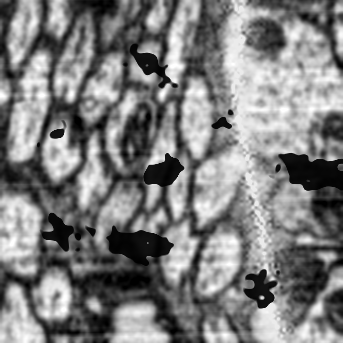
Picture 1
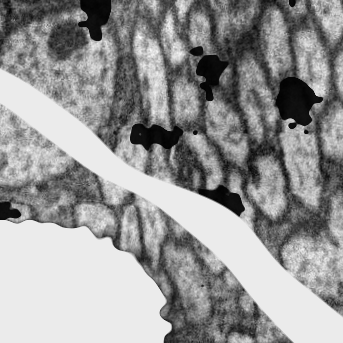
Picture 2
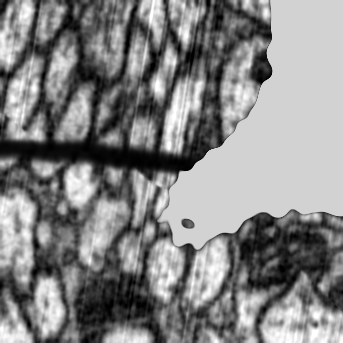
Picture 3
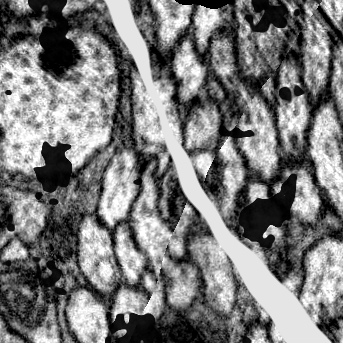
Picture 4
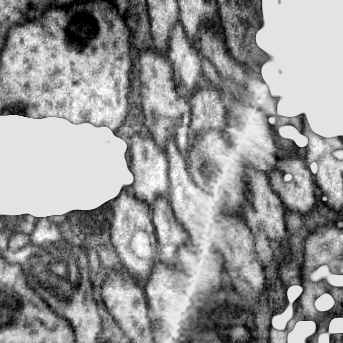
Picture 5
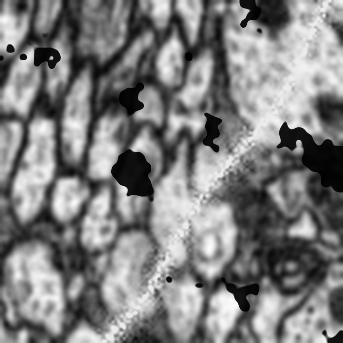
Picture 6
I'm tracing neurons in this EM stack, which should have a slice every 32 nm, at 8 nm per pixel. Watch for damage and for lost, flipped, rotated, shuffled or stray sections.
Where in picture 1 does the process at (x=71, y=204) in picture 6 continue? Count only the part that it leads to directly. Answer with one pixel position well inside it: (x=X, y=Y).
(x=60, y=157)

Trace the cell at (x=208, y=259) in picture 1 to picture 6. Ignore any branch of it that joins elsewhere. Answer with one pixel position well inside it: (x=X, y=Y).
(x=226, y=305)

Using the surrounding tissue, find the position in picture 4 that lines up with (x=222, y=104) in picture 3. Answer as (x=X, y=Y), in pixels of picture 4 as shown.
(x=114, y=92)

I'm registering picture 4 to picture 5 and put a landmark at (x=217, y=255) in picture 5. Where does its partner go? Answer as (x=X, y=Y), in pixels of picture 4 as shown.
(x=196, y=280)

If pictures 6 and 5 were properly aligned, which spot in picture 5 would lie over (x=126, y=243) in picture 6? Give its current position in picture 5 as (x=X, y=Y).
(x=239, y=238)

